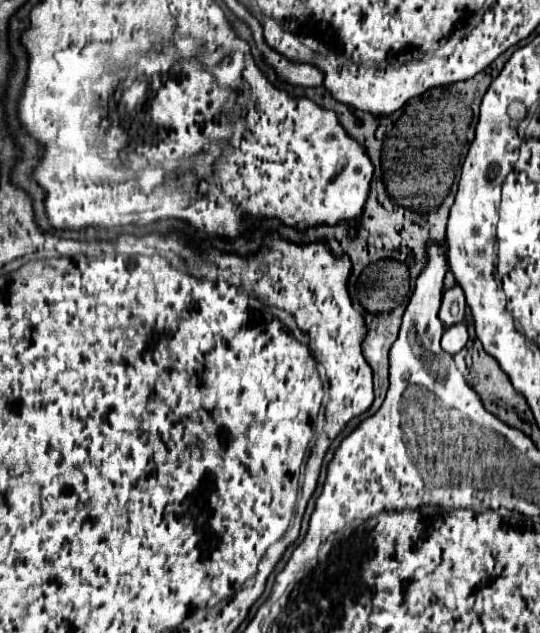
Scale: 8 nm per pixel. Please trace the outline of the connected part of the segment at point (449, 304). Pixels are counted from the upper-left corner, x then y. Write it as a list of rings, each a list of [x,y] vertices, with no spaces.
[[[455,285],[453,289],[443,293],[443,303],[441,303],[441,323],[445,325],[445,329],[449,329],[451,325],[457,325],[463,321],[465,315],[465,295],[463,289],[459,285]]]

